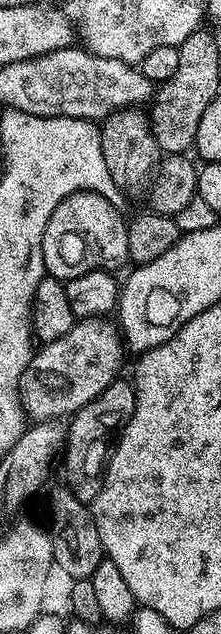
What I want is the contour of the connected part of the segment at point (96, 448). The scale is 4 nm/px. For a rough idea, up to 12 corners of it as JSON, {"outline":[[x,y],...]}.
{"outline":[[114,380],[68,423],[65,486],[91,504],[134,412]]}

